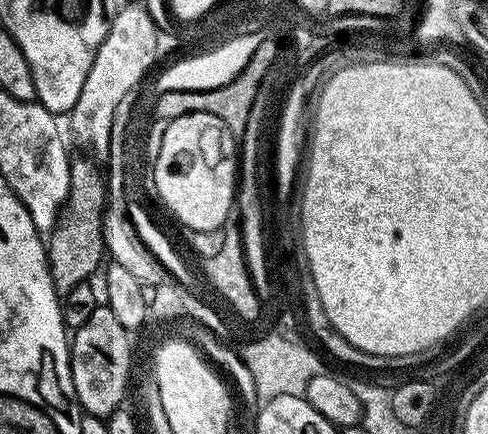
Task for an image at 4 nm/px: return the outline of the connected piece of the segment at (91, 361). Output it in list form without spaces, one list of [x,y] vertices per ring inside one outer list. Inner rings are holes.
[[[106,303],[97,304],[94,315],[70,337],[72,378],[76,400],[89,417],[108,418],[125,404],[128,376],[132,373],[132,341],[130,330],[118,323],[118,315]]]

